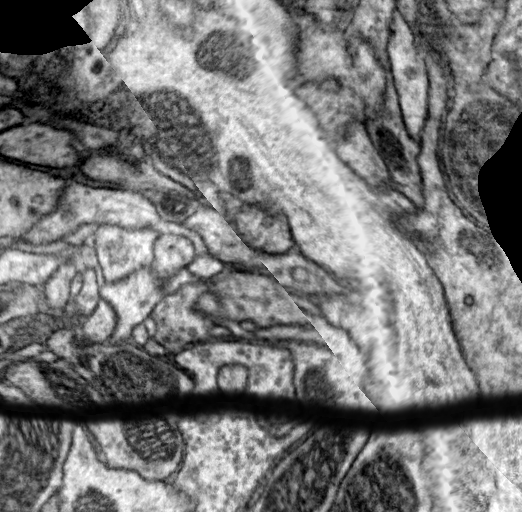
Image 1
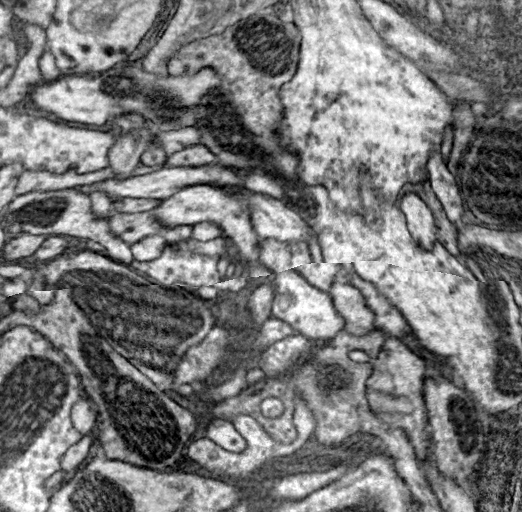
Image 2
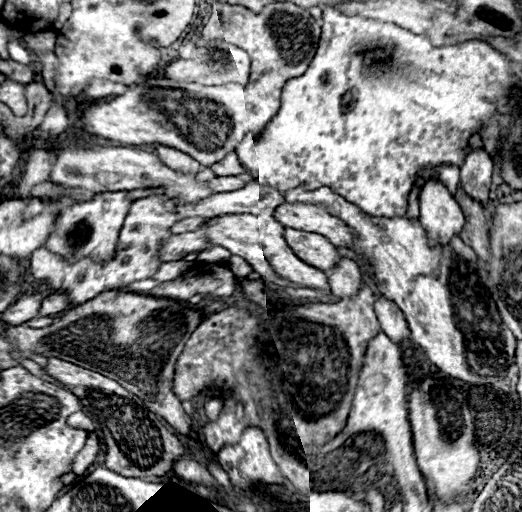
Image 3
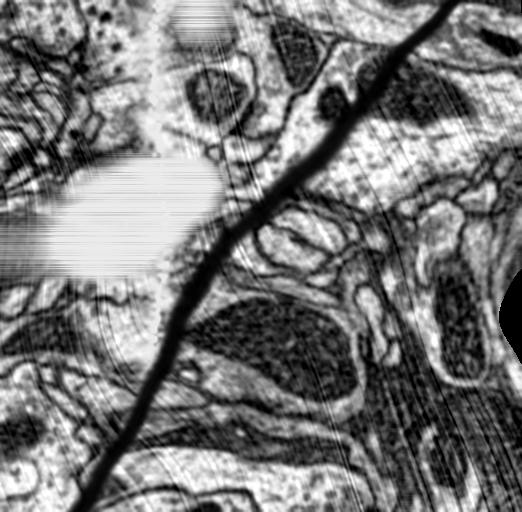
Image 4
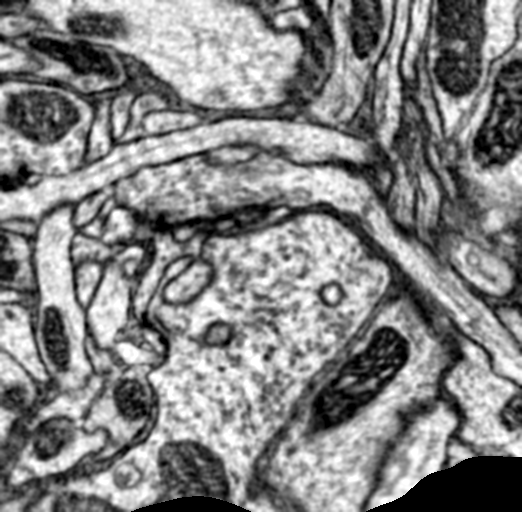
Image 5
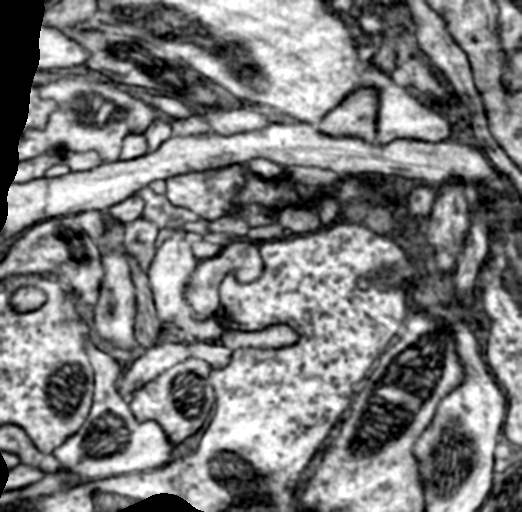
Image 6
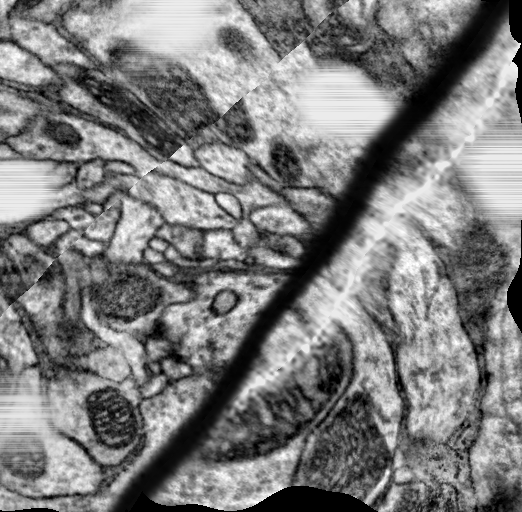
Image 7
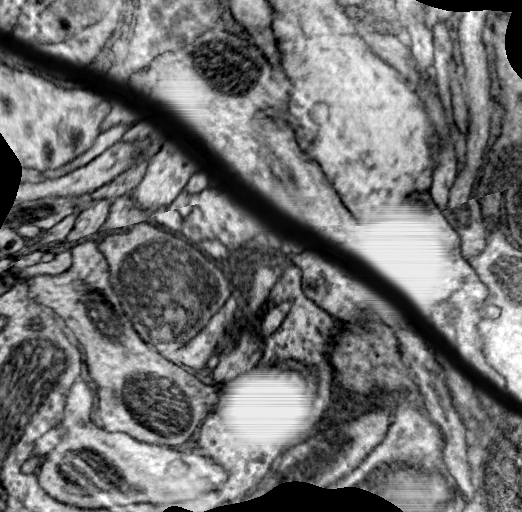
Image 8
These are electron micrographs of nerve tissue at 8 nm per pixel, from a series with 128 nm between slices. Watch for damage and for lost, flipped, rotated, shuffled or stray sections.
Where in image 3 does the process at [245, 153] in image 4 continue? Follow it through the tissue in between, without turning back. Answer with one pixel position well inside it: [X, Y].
[231, 165]

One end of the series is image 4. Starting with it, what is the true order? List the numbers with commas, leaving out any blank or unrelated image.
4, 3, 2, 8, 1, 7, 6, 5

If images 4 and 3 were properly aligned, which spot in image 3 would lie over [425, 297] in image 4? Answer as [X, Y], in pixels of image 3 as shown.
[442, 310]

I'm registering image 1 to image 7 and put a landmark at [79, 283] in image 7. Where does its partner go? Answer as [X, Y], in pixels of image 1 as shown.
[99, 387]

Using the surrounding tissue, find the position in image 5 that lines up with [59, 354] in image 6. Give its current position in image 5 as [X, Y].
[5, 370]

